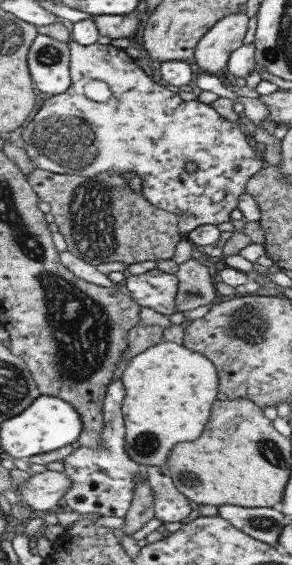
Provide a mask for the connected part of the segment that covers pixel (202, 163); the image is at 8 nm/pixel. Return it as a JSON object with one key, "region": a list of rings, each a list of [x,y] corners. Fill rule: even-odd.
{"region":[[[72,40],[67,46],[70,86],[66,92],[42,100],[42,106],[21,134],[23,149],[32,164],[52,173],[82,175],[84,178],[92,178],[104,171],[119,175],[134,172],[142,182],[142,198],[178,217],[176,227],[182,237],[201,224],[217,225],[230,220],[229,214],[237,208],[238,196],[245,193],[250,176],[266,166],[242,126],[238,122],[227,122],[200,101],[180,100],[174,92],[155,84],[120,48],[97,43],[80,46]],[[88,80],[108,84],[108,100],[88,100],[84,94],[84,84]],[[185,162],[194,162],[196,169],[184,171]]]}

